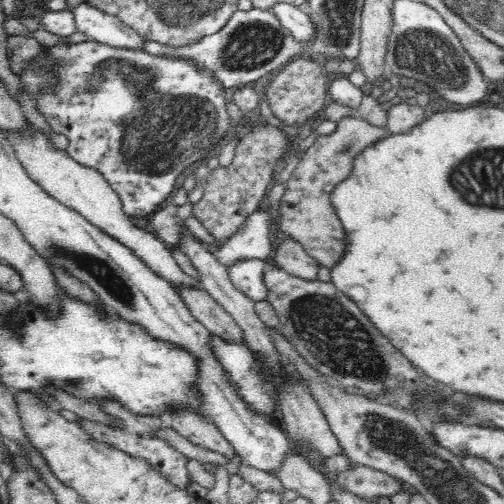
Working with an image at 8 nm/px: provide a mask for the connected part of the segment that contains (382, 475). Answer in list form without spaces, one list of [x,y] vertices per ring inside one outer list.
[[[355,464],[352,470],[338,472],[338,483],[356,495],[366,499],[375,500],[379,496],[396,494],[399,490],[405,490],[407,484],[386,472]]]

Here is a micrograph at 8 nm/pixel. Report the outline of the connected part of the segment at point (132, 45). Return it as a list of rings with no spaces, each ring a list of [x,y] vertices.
[[[85,2],[72,8],[72,12],[77,30],[84,32],[91,40],[116,49],[145,51],[149,42],[147,38],[119,18],[92,8]]]

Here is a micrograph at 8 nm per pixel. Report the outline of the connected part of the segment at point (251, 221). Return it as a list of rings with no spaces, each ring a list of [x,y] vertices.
[[[264,201],[246,217],[234,236],[219,245],[219,250],[214,252],[218,261],[227,268],[232,261],[244,257],[269,258],[272,252],[272,220],[274,214]]]

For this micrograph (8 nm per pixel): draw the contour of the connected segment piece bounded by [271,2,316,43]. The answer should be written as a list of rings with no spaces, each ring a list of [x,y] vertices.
[[[287,2],[276,4],[271,10],[296,41],[310,43],[316,39],[316,25],[310,14]]]

